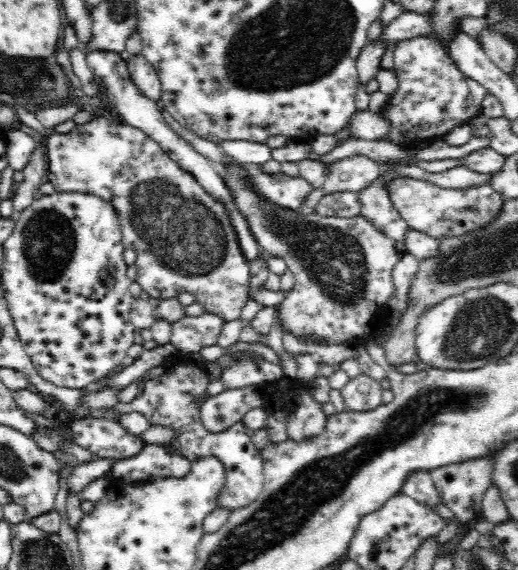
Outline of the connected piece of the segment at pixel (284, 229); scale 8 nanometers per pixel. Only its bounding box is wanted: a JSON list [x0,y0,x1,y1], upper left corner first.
[224,165,402,344]

